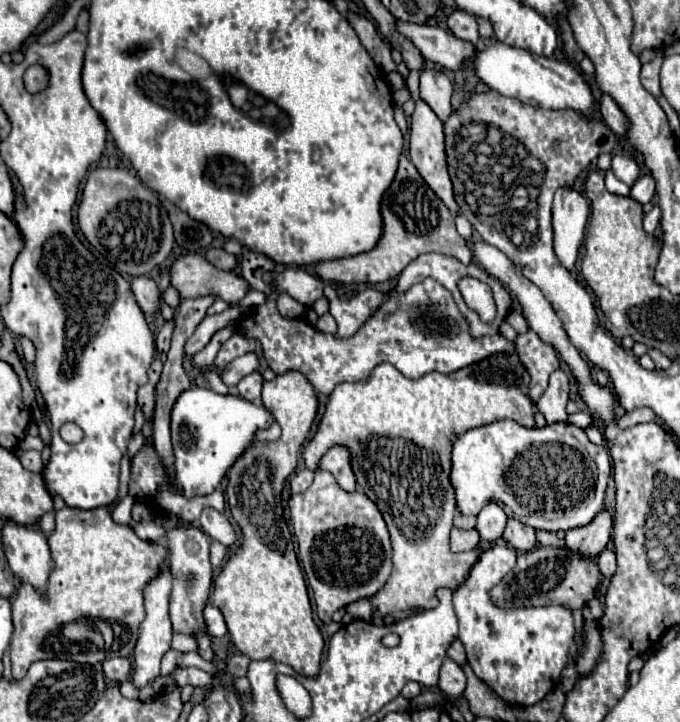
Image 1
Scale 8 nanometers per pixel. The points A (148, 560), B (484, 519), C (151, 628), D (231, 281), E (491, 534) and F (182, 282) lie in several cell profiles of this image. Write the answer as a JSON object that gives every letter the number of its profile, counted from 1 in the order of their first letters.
{"A":1,"B":2,"C":3,"D":4,"E":2,"F":4}

